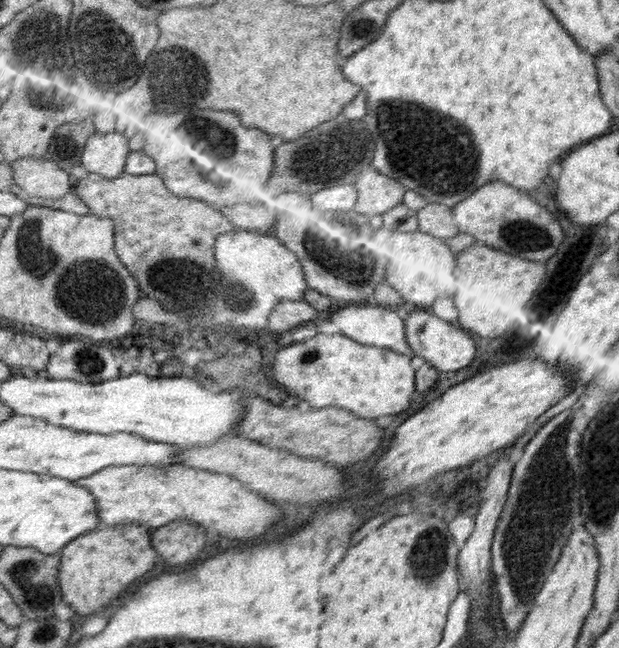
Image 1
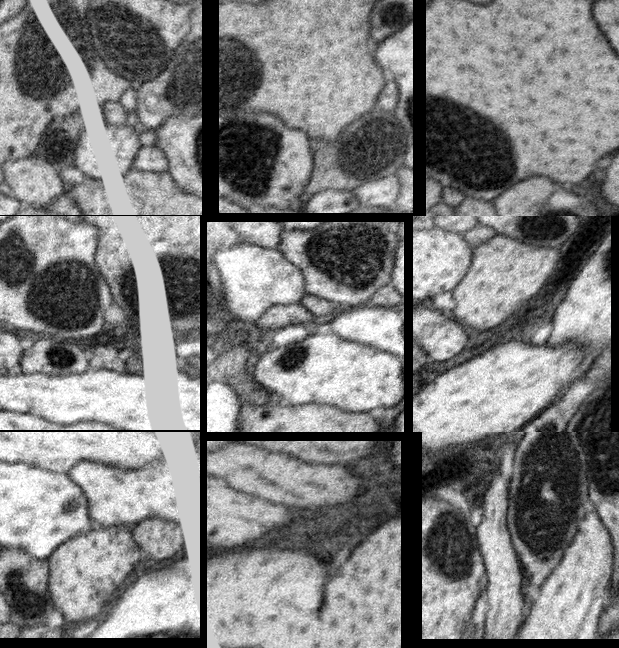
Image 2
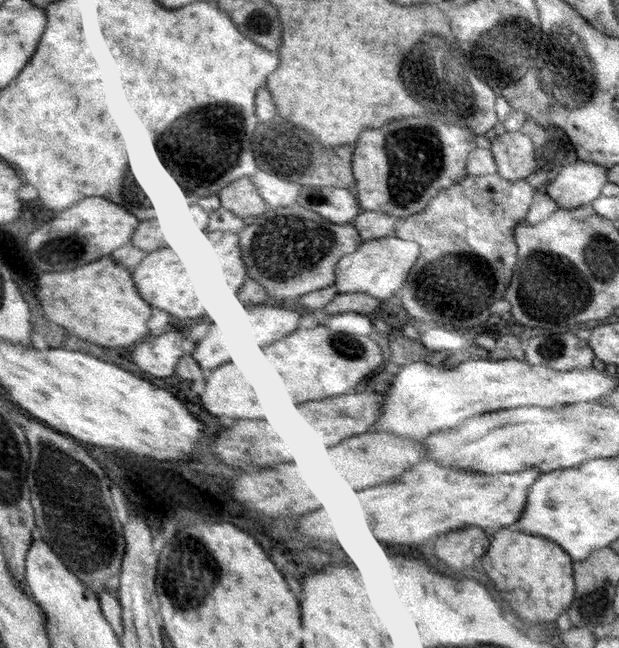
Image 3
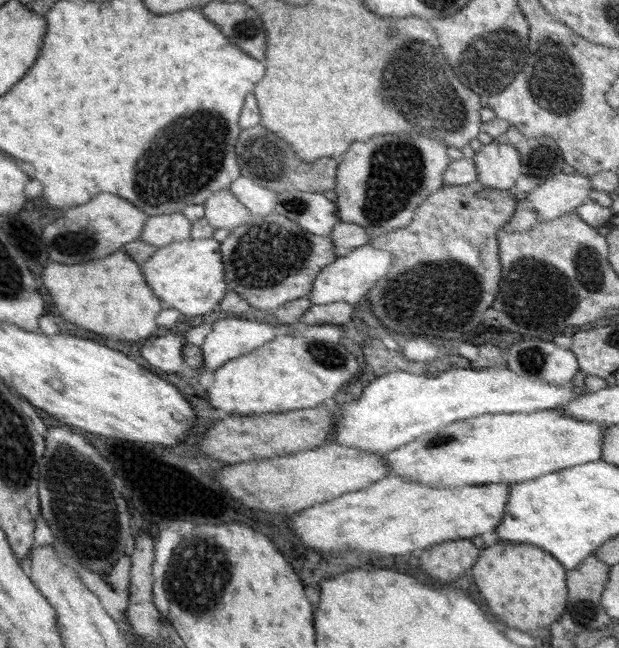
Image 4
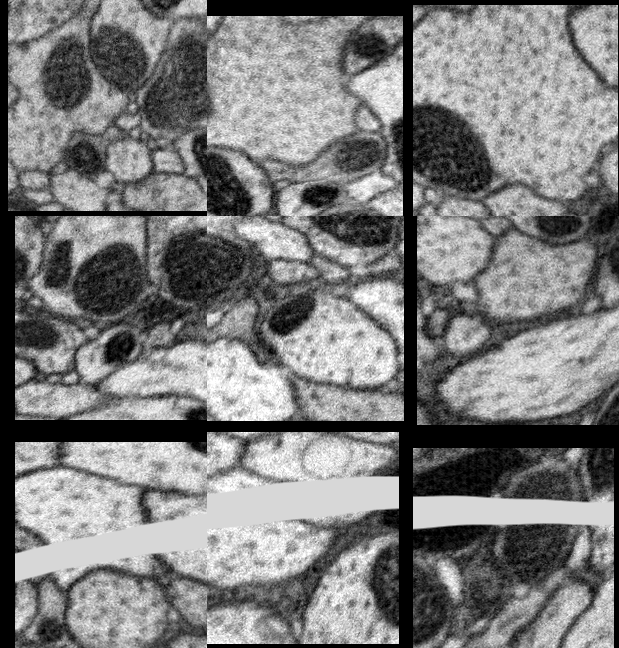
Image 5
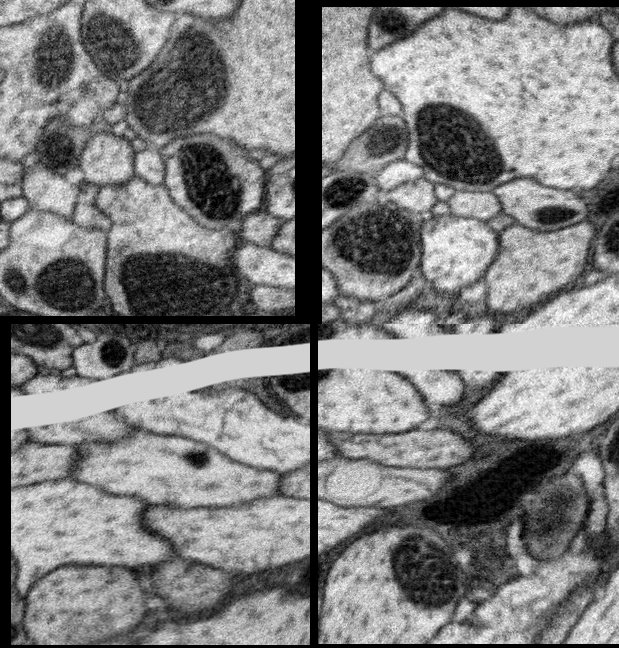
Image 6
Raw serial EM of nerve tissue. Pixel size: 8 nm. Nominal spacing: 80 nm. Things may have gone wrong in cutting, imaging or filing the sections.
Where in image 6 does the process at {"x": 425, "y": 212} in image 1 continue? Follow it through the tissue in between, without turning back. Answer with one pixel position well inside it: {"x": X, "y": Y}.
{"x": 484, "y": 204}

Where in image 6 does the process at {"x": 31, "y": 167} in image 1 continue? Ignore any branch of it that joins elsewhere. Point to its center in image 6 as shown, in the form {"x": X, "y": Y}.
{"x": 42, "y": 190}

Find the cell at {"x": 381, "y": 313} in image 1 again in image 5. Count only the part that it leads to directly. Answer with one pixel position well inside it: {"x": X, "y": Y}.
{"x": 387, "y": 302}

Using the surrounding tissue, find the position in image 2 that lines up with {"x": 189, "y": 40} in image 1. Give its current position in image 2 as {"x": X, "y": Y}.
{"x": 239, "y": 30}

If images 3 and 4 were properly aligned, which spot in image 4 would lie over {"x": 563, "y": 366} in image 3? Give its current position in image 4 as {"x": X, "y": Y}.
{"x": 548, "y": 373}

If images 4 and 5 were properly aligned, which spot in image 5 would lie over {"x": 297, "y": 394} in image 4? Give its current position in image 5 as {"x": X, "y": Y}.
{"x": 311, "y": 360}

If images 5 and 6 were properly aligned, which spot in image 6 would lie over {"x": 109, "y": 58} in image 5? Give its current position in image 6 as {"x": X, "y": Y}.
{"x": 100, "y": 42}

